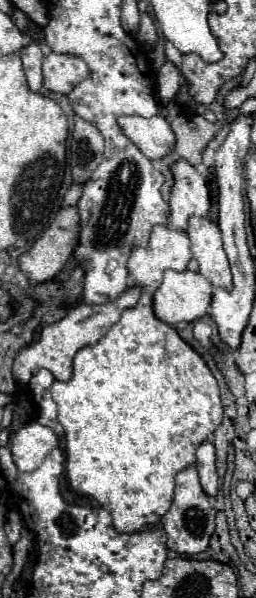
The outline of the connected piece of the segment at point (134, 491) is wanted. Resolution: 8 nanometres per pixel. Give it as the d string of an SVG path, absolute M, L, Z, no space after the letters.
M162 224L154 226L148 246L134 250L128 260L130 276L142 288L136 308L124 310L122 318L98 344L86 346L74 356L74 376L70 382L54 382L50 386L52 398L58 404L58 422L66 436L64 450L70 486L110 510L118 532L132 534L146 524L160 522L172 504L176 474L194 464L196 448L210 440L222 424L222 402L214 374L178 332L156 320L152 312L152 292L160 286L164 270L182 272L190 258L190 238L186 232Z

